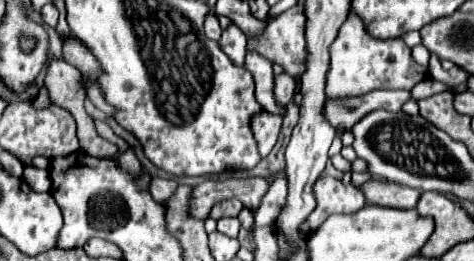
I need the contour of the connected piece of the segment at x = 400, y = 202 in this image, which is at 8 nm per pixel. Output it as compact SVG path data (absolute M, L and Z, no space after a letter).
M367 181L359 187L367 199L367 203L375 203L391 209L413 209L419 201L419 191L395 183Z

